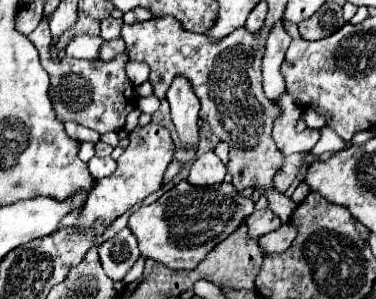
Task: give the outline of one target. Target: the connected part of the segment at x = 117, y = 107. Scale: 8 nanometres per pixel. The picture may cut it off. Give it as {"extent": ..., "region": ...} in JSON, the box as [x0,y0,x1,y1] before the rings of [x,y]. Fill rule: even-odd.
{"extent":[27,18,137,134],"region":[[[45,18],[39,22],[39,26],[27,38],[35,44],[41,64],[51,78],[49,98],[51,98],[57,118],[61,122],[75,120],[91,130],[97,130],[99,134],[123,130],[129,112],[133,110],[133,106],[137,108],[137,96],[133,92],[133,84],[125,74],[125,64],[129,60],[127,50],[113,60],[103,60],[99,56],[92,60],[63,57],[55,63],[49,54],[51,30],[49,30],[49,24],[45,22]]]}

